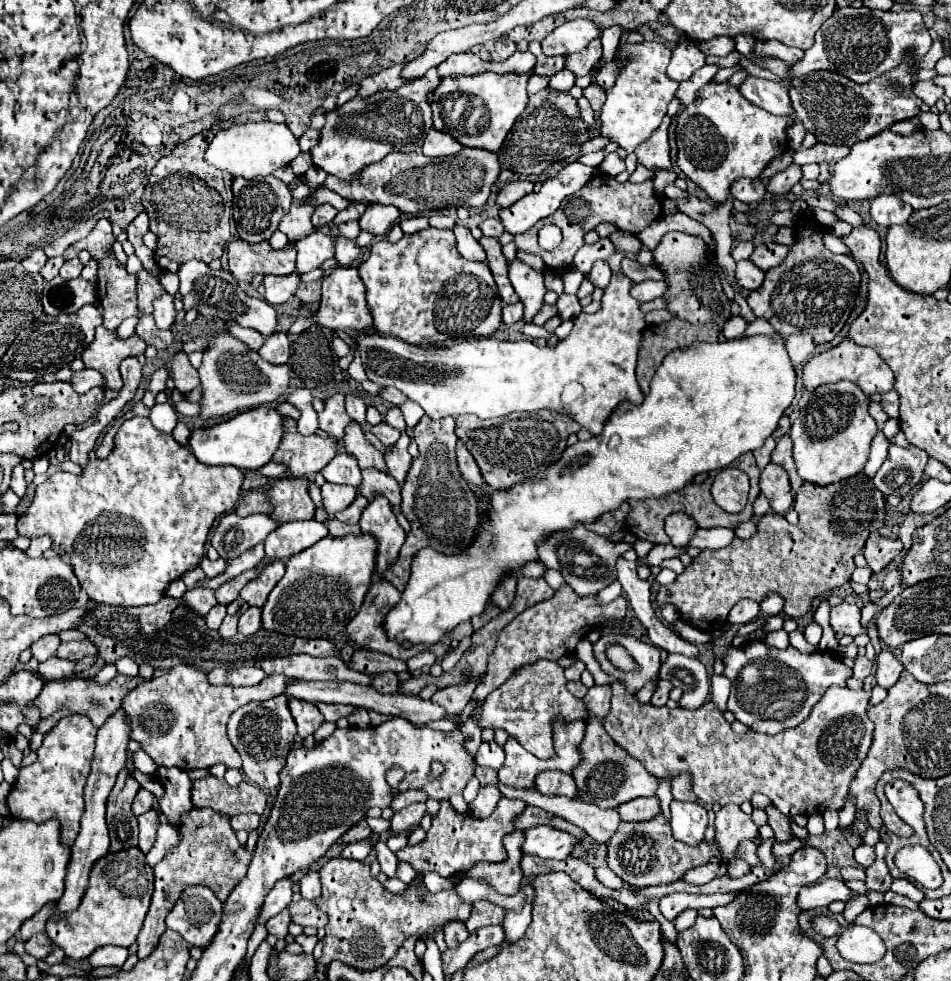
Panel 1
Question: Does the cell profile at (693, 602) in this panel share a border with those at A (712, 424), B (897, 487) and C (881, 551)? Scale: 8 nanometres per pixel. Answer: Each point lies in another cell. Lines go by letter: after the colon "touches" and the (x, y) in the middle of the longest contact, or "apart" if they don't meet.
A: apart
B: touches (877, 488)
C: touches (866, 539)

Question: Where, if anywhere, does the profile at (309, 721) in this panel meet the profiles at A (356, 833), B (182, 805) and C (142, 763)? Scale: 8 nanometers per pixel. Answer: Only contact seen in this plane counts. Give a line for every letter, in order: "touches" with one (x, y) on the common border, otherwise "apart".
A: apart
B: apart
C: apart

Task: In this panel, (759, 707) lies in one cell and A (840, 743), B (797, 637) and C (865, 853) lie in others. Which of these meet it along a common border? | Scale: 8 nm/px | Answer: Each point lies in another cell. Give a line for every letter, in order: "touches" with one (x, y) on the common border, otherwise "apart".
A: touches (803, 720)
B: touches (802, 651)
C: apart

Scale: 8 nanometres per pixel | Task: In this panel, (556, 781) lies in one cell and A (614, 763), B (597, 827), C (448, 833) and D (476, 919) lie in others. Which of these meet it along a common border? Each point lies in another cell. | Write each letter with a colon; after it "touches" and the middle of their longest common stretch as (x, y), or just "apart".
A: touches (574, 785)
B: touches (554, 794)
C: apart
D: apart

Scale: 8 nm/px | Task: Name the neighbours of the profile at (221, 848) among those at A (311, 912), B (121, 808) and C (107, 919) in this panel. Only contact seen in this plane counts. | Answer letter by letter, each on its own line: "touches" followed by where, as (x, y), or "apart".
A: apart
B: apart
C: touches (149, 904)

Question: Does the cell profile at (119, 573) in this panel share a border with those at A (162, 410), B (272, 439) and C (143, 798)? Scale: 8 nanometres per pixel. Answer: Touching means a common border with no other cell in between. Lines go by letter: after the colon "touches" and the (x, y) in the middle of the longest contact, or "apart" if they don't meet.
A: touches (157, 428)
B: touches (212, 465)
C: apart

